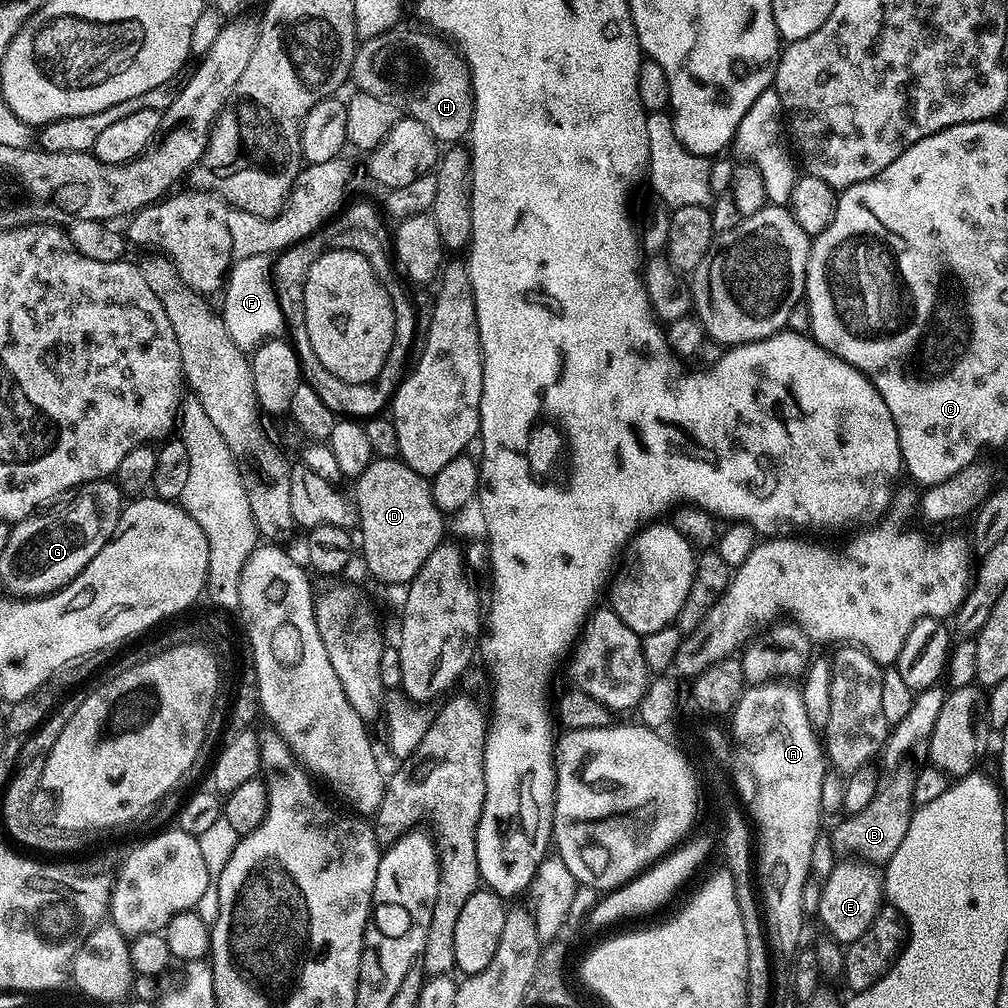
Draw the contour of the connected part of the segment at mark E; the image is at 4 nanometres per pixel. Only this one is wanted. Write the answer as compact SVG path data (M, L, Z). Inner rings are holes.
M842 862L834 868L829 880L821 887L818 920L824 923L825 930L829 932L825 933L833 941L847 946L866 934L870 922L874 922L880 913L884 899L882 876L875 867L866 862Z

